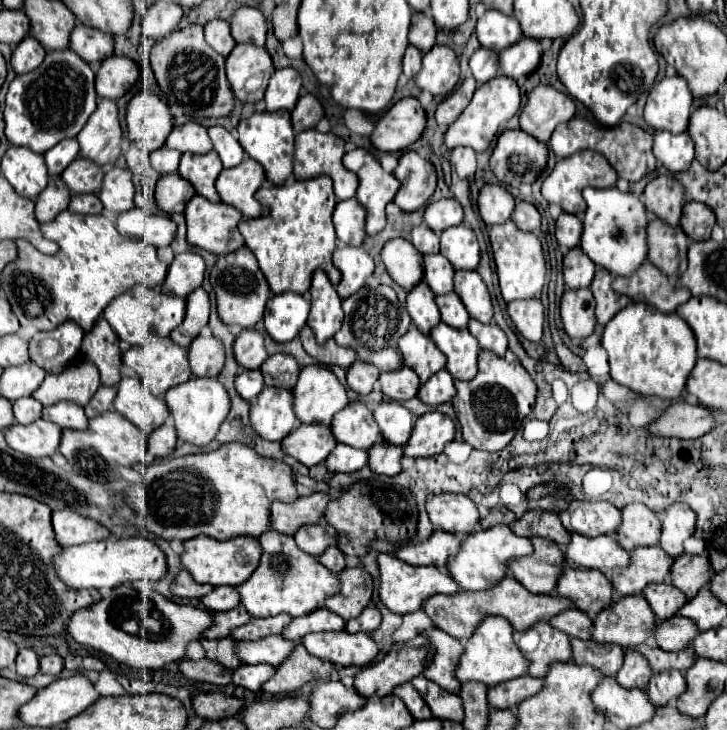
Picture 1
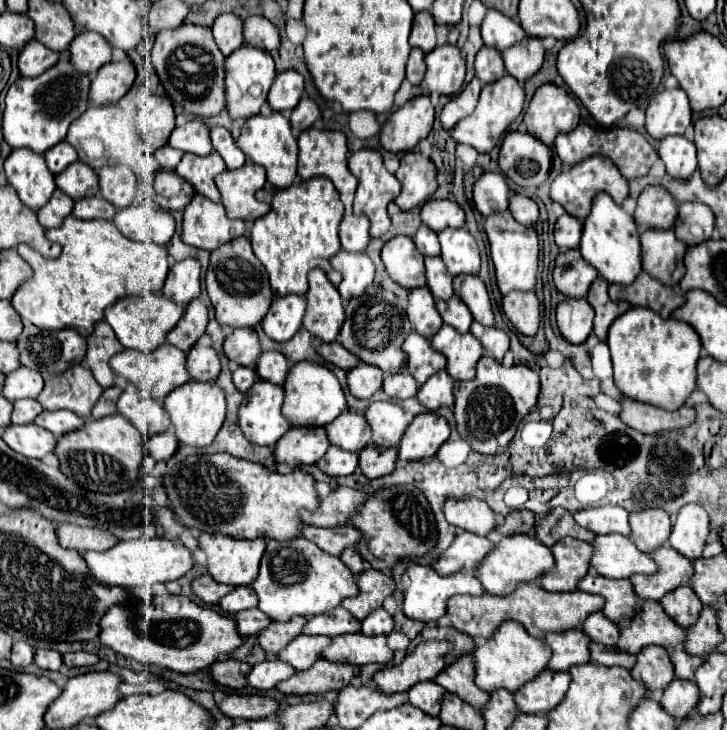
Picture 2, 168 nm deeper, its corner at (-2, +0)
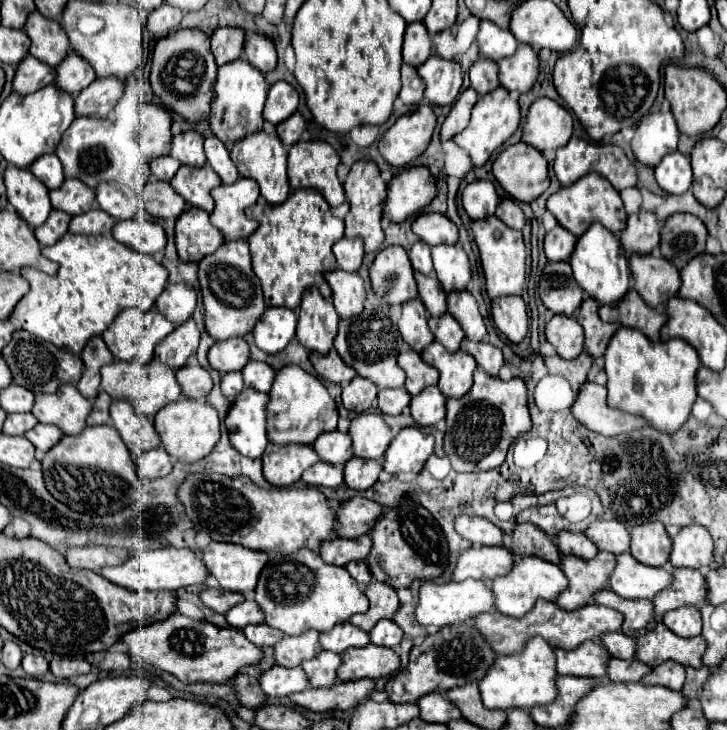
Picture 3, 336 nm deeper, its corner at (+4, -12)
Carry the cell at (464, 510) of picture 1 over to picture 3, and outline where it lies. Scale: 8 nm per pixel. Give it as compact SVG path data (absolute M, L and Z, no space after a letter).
M457 516L455 530L465 540L477 546L501 546L503 544L503 532L495 524L479 516Z

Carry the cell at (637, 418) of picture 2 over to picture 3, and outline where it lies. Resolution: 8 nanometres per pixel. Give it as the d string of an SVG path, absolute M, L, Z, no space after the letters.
M585 382L579 388L577 400L571 406L573 418L579 424L583 424L585 428L589 428L593 432L599 432L603 436L627 434L627 432L633 432L635 428L645 426L645 420L609 408L605 398L607 398L607 388L605 386Z

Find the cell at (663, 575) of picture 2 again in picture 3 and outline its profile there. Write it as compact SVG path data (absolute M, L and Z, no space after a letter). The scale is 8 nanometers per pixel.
M673 568L673 576L675 584L653 600L659 618L681 606L701 606L707 602L707 580L703 572L695 568Z

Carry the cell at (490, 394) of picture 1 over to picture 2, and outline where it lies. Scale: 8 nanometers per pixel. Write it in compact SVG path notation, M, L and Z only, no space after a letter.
M483 354L479 364L477 364L477 376L469 382L455 382L455 420L457 420L457 430L465 442L475 452L481 454L497 454L499 448L507 448L511 438L515 436L515 430L519 422L535 408L537 404L537 394L539 394L539 376L531 368L523 364L515 364L511 368L505 368L501 362L493 360L493 356Z

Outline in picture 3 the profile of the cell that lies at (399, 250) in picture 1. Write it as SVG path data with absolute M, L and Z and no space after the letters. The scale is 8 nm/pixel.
M387 246L369 268L373 294L387 304L405 304L417 298L413 268L405 248Z

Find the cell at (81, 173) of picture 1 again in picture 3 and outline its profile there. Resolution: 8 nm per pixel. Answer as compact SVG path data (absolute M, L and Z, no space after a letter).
M67 178L61 188L51 190L49 196L55 210L63 210L71 216L83 214L91 210L95 204L95 192L87 188L87 184L83 184L81 180L71 180L71 178Z

